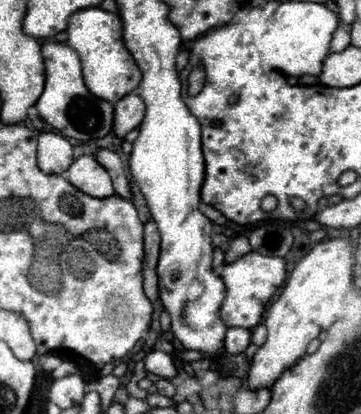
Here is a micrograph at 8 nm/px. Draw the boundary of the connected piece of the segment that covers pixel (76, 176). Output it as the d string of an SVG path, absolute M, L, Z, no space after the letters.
M79 156L63 176L93 198L109 198L115 194L107 170L93 156Z

